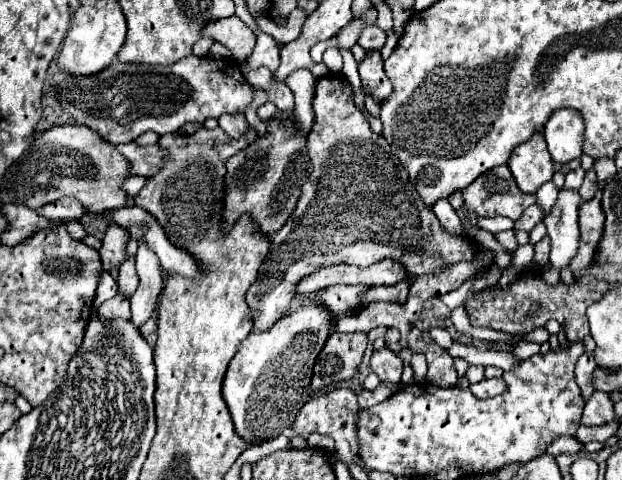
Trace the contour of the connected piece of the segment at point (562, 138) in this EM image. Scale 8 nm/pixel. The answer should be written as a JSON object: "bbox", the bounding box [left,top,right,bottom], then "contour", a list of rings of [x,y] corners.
{"bbox":[542,107,584,163],"contour":[[[570,107],[558,109],[544,123],[542,135],[548,143],[548,151],[554,163],[568,163],[582,155],[584,121],[582,115]]]}

